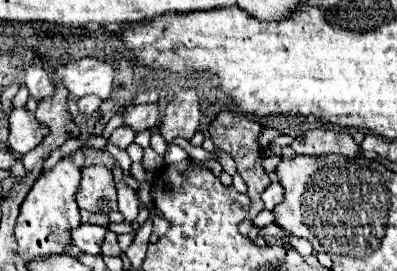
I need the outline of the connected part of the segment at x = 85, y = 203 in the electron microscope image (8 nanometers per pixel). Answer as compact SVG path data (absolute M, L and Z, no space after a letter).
M102 165L84 167L82 181L76 193L76 201L80 209L86 209L90 213L118 211L112 171Z

